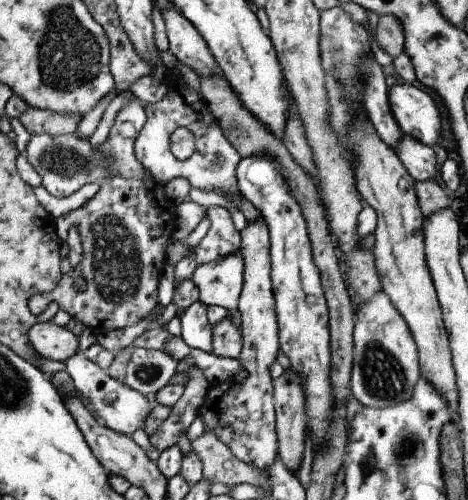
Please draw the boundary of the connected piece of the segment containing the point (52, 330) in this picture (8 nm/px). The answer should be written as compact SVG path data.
M43 322L30 331L32 345L41 357L67 362L81 351L81 337L57 322Z

